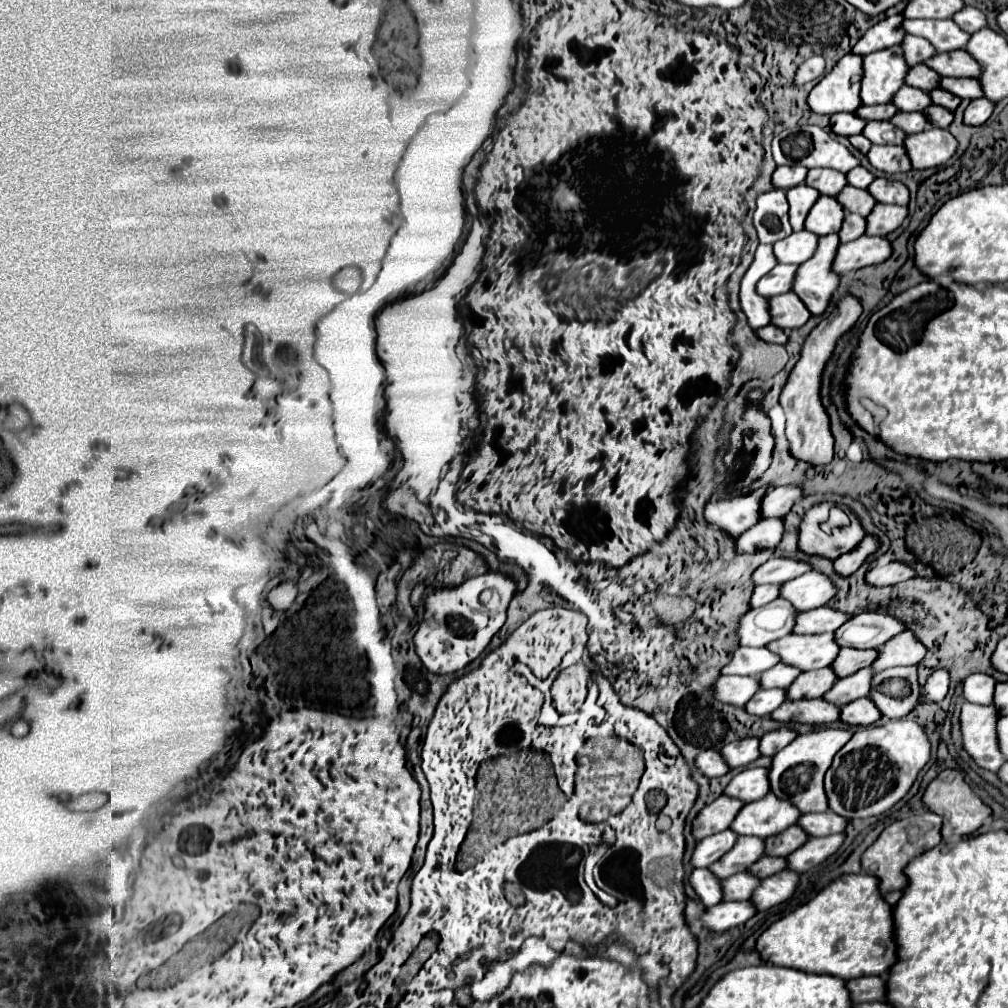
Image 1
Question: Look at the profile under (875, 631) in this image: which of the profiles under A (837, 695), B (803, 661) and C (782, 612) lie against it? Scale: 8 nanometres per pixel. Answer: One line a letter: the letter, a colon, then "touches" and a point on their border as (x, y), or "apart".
A: apart
B: touches (835, 641)
C: apart

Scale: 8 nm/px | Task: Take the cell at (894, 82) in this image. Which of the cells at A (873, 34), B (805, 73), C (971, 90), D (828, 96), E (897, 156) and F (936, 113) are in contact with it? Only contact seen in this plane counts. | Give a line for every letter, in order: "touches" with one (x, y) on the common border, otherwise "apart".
A: touches (880, 49)
B: apart
C: apart
D: touches (860, 81)
E: apart
F: apart

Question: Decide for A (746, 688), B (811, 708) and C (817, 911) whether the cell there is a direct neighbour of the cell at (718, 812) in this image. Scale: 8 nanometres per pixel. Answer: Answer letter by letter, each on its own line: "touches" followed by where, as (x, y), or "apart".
A: apart
B: apart
C: apart

